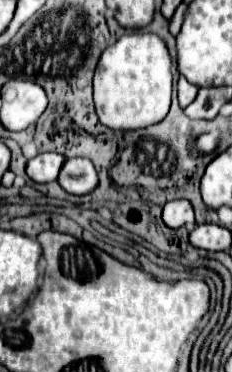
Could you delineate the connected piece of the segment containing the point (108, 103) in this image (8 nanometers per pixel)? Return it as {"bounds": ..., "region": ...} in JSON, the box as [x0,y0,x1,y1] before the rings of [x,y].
{"bounds":[93,32,173,130],"region":[[[129,32],[121,36],[113,46],[109,46],[97,64],[95,78],[93,78],[93,100],[99,122],[111,130],[141,130],[143,126],[159,124],[171,106],[171,90],[173,90],[173,76],[171,76],[171,56],[165,42],[155,34],[145,32]]]}

